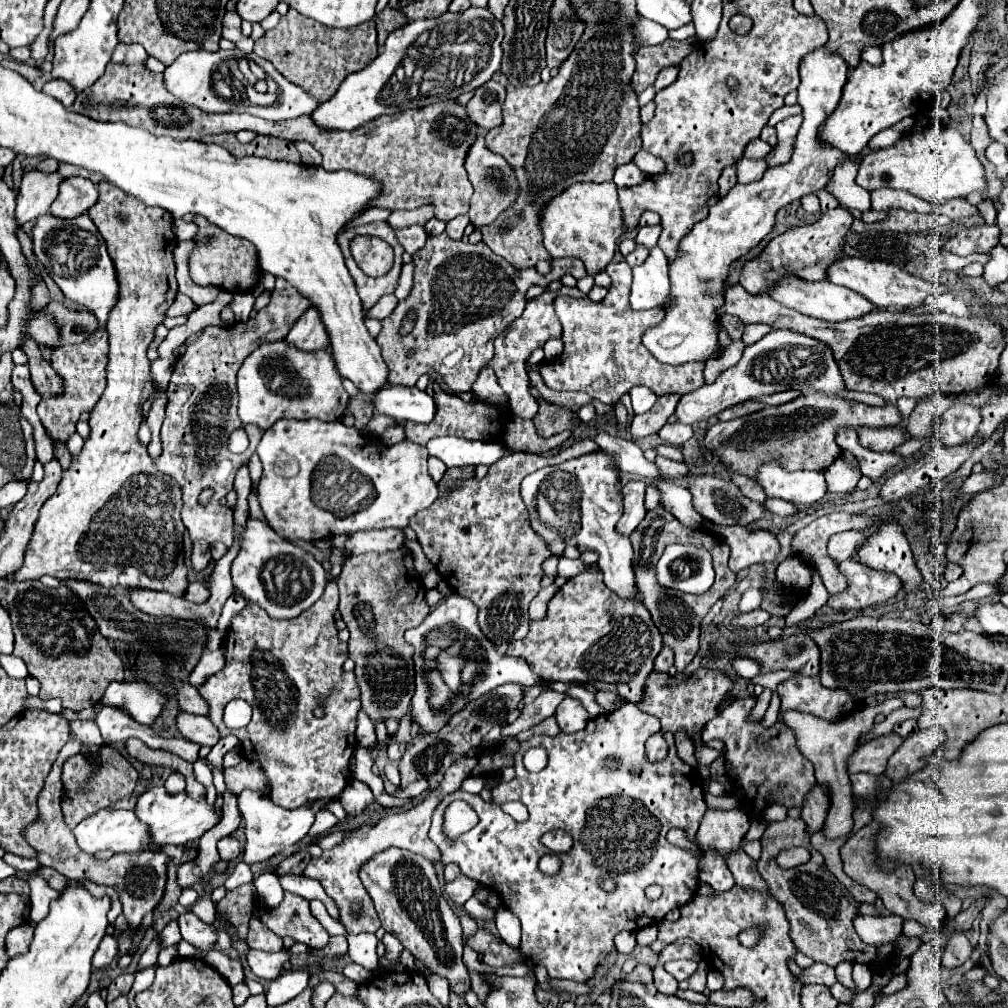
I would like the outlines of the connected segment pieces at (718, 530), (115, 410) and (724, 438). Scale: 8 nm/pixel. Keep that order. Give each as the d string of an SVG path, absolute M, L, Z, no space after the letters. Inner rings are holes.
M711 522L708 526L729 545L728 565L734 572L740 572L752 564L776 562L780 554L780 544L772 532L748 532L743 526L720 526Z
M100 182L100 198L98 198L98 204L94 204L90 208L90 218L94 220L96 228L100 230L100 234L104 236L106 240L106 246L108 246L108 254L110 258L114 260L114 266L118 270L118 282L120 282L120 298L118 298L118 304L114 306L114 310L110 312L110 318L108 318L108 324L106 324L106 330L108 330L108 336L110 336L110 360L108 360L108 386L106 386L106 392L102 394L98 406L92 410L90 414L90 436L84 440L84 446L80 450L80 454L72 454L72 464L66 472L62 472L62 478L60 478L60 484L58 484L58 490L44 502L42 510L40 510L40 518L36 522L36 530L32 534L32 540L28 544L28 550L26 550L26 558L24 558L24 564L22 564L22 570L18 570L18 574L14 574L16 580L38 580L40 576L44 574L50 574L54 578L58 578L60 582L64 580L84 580L84 582L92 582L92 584L100 584L104 588L122 588L126 592L130 590L156 590L156 592L168 592L172 596L184 596L186 588L188 588L188 568L184 564L184 524L180 520L180 510L182 510L182 490L180 486L174 482L174 478L162 474L156 470L154 462L150 460L148 452L146 452L146 446L140 444L138 440L138 428L140 424L144 422L144 414L142 414L142 404L152 396L154 392L154 380L150 376L150 360L146 356L146 350L150 346L150 342L154 340L156 336L156 328L162 324L164 320L164 314L166 310L170 308L170 304L174 302L177 289L177 281L174 278L174 260L172 260L172 252L174 252L174 232L172 232L172 216L166 214L166 210L158 210L154 206L146 206L142 200L138 198L132 198L128 194L124 194L120 188L112 186L112 184L106 184L106 182ZM120 214L126 214L126 222L118 220Z
M812 392L800 396L782 406L766 406L760 412L742 416L730 422L714 424L714 440L708 446L722 464L738 474L746 474L754 480L754 466L762 462L762 454L778 454L786 470L826 470L840 454L834 442L834 430L838 426L898 426L902 414L894 404L868 406L854 400L842 400L836 396L826 396L824 392Z

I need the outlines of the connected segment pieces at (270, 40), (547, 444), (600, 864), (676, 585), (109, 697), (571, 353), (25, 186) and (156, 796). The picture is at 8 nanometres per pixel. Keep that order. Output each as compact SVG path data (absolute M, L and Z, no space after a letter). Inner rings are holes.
M290 10L280 18L280 24L274 30L256 40L254 52L272 62L286 80L306 88L318 102L326 102L348 74L366 68L378 56L376 24L370 20L362 26L354 26L354 30L330 30L328 26L318 26L318 22Z
M514 418L510 422L510 426L506 426L506 448L512 452L538 452L538 454L546 454L548 450L556 448L558 444L566 442L570 438L570 432L564 434L556 434L552 438L542 438L538 434L536 427L532 424L532 420L522 420L522 418Z
M626 702L626 704L624 704L622 708L618 708L616 712L602 714L602 716L598 716L598 718L592 718L592 720L588 722L588 726L586 726L584 730L580 730L578 734L558 734L558 736L534 734L534 736L530 736L526 742L520 744L520 750L518 750L518 754L516 754L516 764L514 764L514 768L516 768L516 778L510 780L510 782L500 782L500 784L492 790L492 796L494 796L494 802L492 802L492 804L486 804L480 796L474 796L474 794L468 794L468 792L464 792L464 790L458 790L458 792L454 792L454 794L446 796L446 798L438 804L438 808L434 810L432 826L430 826L428 836L430 836L430 840L442 850L442 862L444 862L444 864L450 864L450 862L458 864L458 868L460 868L460 872L462 872L464 876L486 884L488 888L492 888L492 890L500 896L502 904L504 904L508 910L512 910L512 912L518 916L518 920L522 922L522 944L520 944L520 950L522 950L526 956L532 956L532 958L536 960L536 964L546 966L550 978L574 980L574 982L586 982L586 980L590 980L590 978L594 976L594 970L596 970L598 962L600 962L602 958L606 958L606 956L614 950L614 936L616 936L618 932L622 932L622 930L634 932L634 930L640 930L640 928L644 928L644 926L658 924L658 922L664 920L664 916L666 916L670 910L684 906L684 904L690 902L690 900L694 898L694 894L698 892L698 884L700 884L700 880L698 880L698 858L696 858L690 850L684 850L684 848L678 848L678 846L670 844L670 842L666 840L666 834L668 834L668 830L672 830L672 828L682 828L682 830L688 834L688 838L696 844L698 824L700 824L700 820L702 820L702 814L706 812L702 778L698 778L698 770L696 770L696 768L688 766L686 762L682 762L682 760L678 758L678 754L676 754L676 744L674 744L674 736L672 736L670 732L664 732L664 738L666 738L668 748L670 748L668 754L666 754L666 758L664 758L662 762L650 764L650 762L646 760L646 754L644 754L644 744L646 744L646 740L648 740L652 734L656 734L656 732L660 732L660 722L658 722L658 718L642 712L636 704ZM530 746L544 746L546 752L548 752L548 756L550 756L548 766L546 766L542 772L538 772L538 774L528 772L528 770L524 768L524 764L522 764L522 756L524 756L524 752L526 752ZM610 760L614 760L614 766L608 764ZM632 766L640 766L640 768L642 768L642 774L640 774L640 776L632 776L632 774L630 774L630 768L632 768ZM454 800L466 800L466 802L476 810L476 814L480 816L480 822L478 822L472 830L468 830L466 834L450 840L450 838L444 836L442 822L444 822L444 810L446 810L446 806L448 806L450 802L454 802ZM508 800L518 800L518 802L522 802L522 804L528 808L528 814L530 814L528 820L516 822L512 816L508 816L506 812L502 812L502 808L500 808L498 802L508 802ZM552 828L562 828L562 830L570 832L574 844L572 844L570 852L566 852L566 854L556 854L556 856L560 856L560 862L562 862L562 864L560 864L560 872L554 874L554 876L546 876L546 874L542 874L542 872L538 870L538 860L540 860L544 854L554 854L554 852L540 844L540 836L542 836L544 832L550 832ZM598 878L614 878L614 880L618 882L618 888L616 888L614 892L604 892L604 890L598 886ZM650 884L658 884L658 886L662 888L662 896L660 896L658 900L648 900L648 898L644 896L644 890L646 890Z
M670 544L656 564L656 580L668 590L702 594L714 582L712 554L702 546Z
M140 678L110 682L102 698L102 704L120 708L128 712L132 720L146 726L154 724L154 720L160 716L166 702L168 698L160 690L156 690L152 684Z
M608 264L606 272L612 278L612 288L600 304L588 298L556 298L554 308L564 326L562 342L564 352L558 360L546 362L542 366L542 378L552 390L580 390L590 398L604 404L616 404L622 394L630 392L634 386L648 386L658 396L670 392L690 392L688 388L698 388L704 384L704 364L690 362L688 366L666 366L660 364L640 342L646 328L662 320L664 310L652 308L636 312L630 308L630 284L632 270L626 264Z
M30 170L22 178L22 188L16 194L16 218L22 226L24 222L36 220L50 210L50 204L58 196L58 188L66 178L60 174L48 174L40 170Z
M164 786L150 788L138 798L138 804L134 808L136 816L142 818L150 826L150 832L154 834L156 842L190 842L200 838L204 832L208 832L212 826L220 822L220 812L214 804L204 800L192 800L186 792L180 794L168 794Z

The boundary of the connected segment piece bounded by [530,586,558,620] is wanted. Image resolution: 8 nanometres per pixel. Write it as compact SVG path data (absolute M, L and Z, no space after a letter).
M548 586L548 588L542 588L540 594L532 600L530 604L530 618L532 620L540 620L540 618L546 618L546 610L548 610L548 602L552 600L552 596L556 594L556 586Z

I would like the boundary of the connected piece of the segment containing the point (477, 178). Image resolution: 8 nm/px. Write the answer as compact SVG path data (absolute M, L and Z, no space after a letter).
M478 134L474 146L470 148L470 154L466 158L466 170L474 186L474 194L470 200L470 212L468 212L470 222L476 226L490 224L518 196L518 182L514 182L514 172L510 170L510 166L506 166L504 158L498 158L498 154L490 154L490 150L486 150L482 134Z

